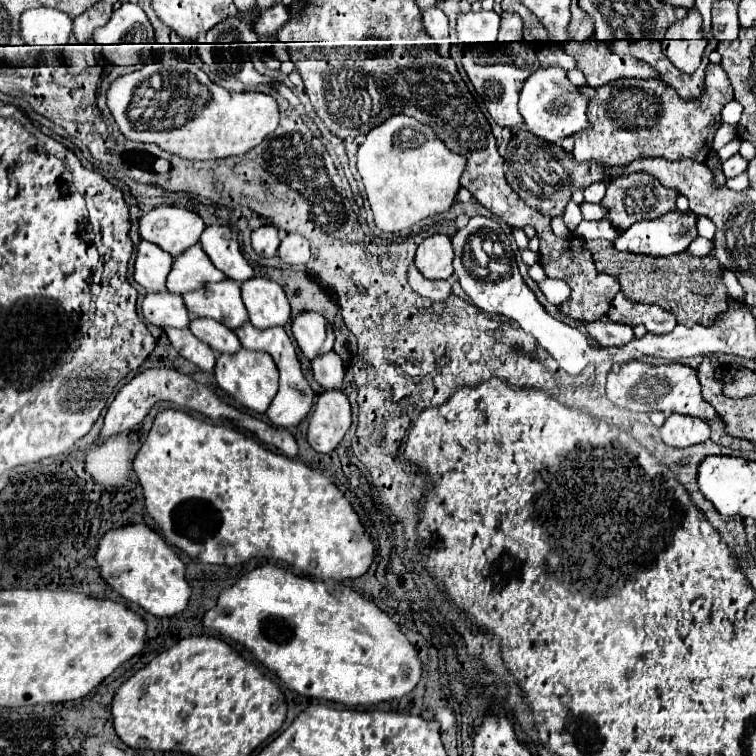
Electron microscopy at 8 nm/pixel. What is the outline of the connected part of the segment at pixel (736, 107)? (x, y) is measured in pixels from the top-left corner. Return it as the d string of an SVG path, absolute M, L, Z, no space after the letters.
M731 100L727 102L727 106L721 110L721 116L723 116L723 122L725 124L731 124L731 126L737 126L739 118L741 118L741 104L737 100Z

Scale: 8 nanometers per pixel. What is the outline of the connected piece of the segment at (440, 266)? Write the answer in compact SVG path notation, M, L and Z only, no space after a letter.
M433 234L425 238L415 254L415 266L425 278L439 280L449 278L453 274L453 248L451 238L445 234Z

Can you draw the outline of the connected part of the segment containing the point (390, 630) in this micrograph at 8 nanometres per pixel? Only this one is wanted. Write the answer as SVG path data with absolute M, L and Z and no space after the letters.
M273 564L259 566L223 590L219 602L203 618L203 626L217 630L221 636L247 646L255 658L275 672L291 690L309 696L339 702L345 706L375 706L407 696L421 680L421 660L403 636L397 624L371 600L353 588L331 582L311 580Z

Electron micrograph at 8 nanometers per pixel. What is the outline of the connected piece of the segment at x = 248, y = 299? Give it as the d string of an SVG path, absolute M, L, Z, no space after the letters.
M251 278L241 284L241 298L255 328L285 326L289 322L289 302L277 282Z

